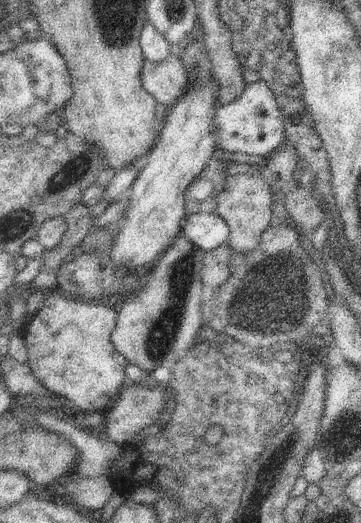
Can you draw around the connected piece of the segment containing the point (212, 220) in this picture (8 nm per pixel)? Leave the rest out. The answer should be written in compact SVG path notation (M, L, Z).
M199 212L185 222L182 234L204 250L212 251L231 240L232 230L230 224L218 213Z

